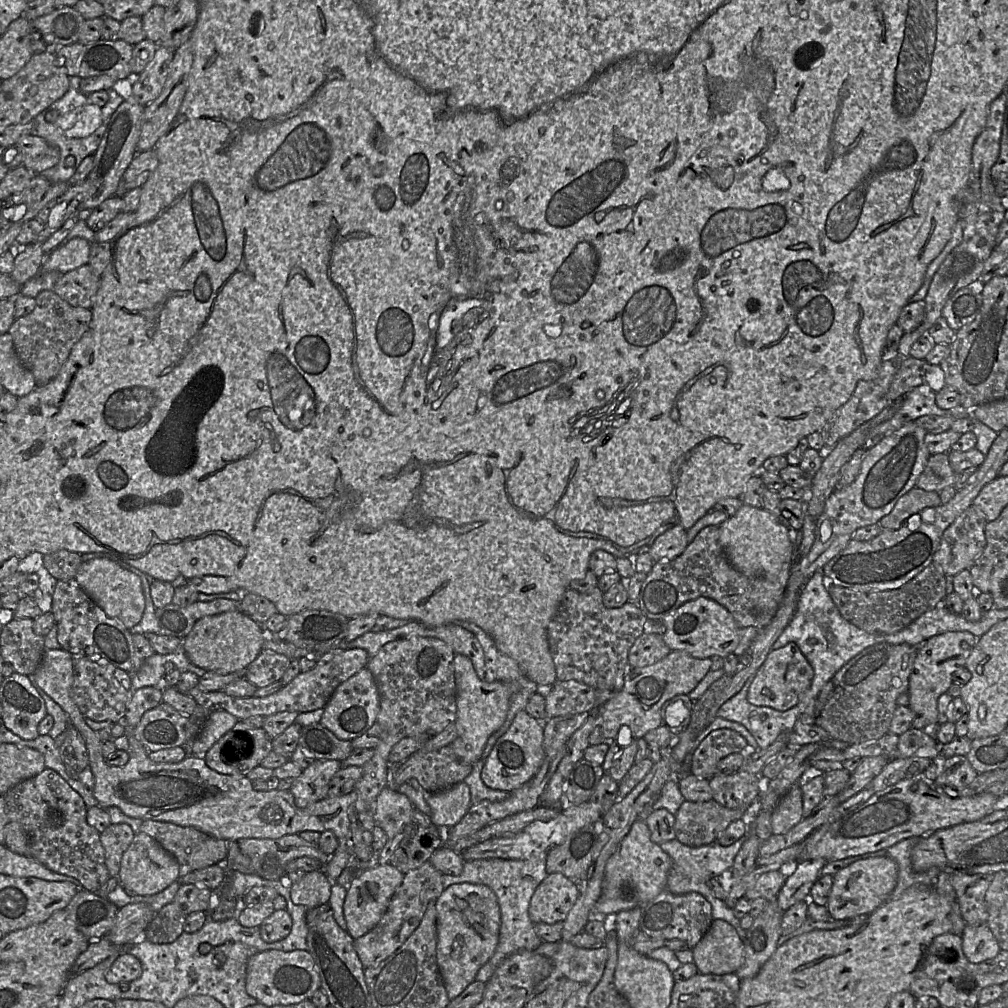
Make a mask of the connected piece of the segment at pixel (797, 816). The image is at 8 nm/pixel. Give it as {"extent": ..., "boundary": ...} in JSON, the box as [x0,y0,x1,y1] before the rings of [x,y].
{"extent":[772,783,803,833],"boundary":[[[796,783],[782,796],[772,812],[772,832],[785,833],[803,818],[802,789]]]}

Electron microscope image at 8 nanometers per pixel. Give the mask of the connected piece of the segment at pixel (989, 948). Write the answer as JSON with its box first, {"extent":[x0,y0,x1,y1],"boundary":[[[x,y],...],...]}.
{"extent":[962,923,1001,963],"boundary":[[[987,923],[967,925],[962,933],[963,951],[972,963],[981,963],[998,955],[1001,948]]]}

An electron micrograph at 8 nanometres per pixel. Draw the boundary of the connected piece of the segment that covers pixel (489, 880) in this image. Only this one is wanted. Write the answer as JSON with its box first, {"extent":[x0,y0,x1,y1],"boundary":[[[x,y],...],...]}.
{"extent":[442,852,548,983],"boundary":[[[541,852],[523,860],[477,859],[465,861],[463,871],[458,876],[442,876],[444,889],[459,883],[483,884],[488,886],[497,897],[501,913],[499,941],[493,956],[478,971],[477,981],[486,983],[499,964],[509,955],[522,950],[535,951],[542,944],[543,940],[537,935],[535,925],[530,920],[528,911],[534,891],[548,875],[546,861],[546,852]]]}

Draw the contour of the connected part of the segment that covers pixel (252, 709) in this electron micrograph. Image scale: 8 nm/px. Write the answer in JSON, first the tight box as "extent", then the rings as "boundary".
{"extent":[186,648,368,720],"boundary":[[[361,648],[330,650],[324,654],[318,654],[316,665],[311,670],[300,672],[279,691],[265,697],[237,698],[227,695],[222,690],[214,692],[203,691],[199,686],[192,688],[186,694],[208,711],[224,710],[239,720],[245,720],[251,716],[266,717],[284,711],[310,712],[324,708],[336,688],[366,667],[368,661],[368,653]]]}

